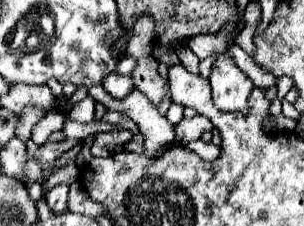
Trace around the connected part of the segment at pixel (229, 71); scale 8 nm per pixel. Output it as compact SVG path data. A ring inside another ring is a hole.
M219 55L211 77L213 89L213 103L221 111L245 111L247 113L247 99L253 91L253 81L235 65L231 55Z

